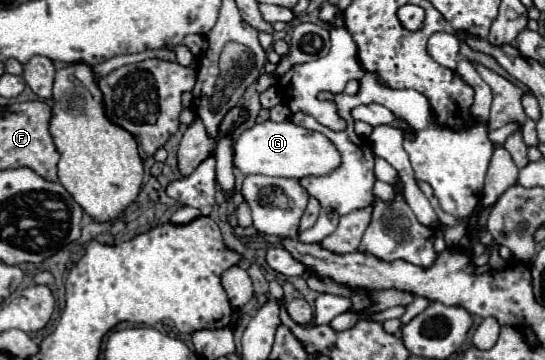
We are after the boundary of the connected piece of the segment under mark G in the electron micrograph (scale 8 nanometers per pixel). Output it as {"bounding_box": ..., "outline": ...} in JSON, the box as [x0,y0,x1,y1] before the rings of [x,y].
{"bounding_box":[233,121,341,177],"outline":[[[265,121],[257,123],[255,127],[243,131],[243,135],[235,143],[235,155],[233,155],[233,165],[245,173],[261,173],[261,175],[271,175],[271,177],[321,177],[329,175],[341,165],[341,155],[337,147],[323,135],[305,127],[299,127],[291,121]]]}

